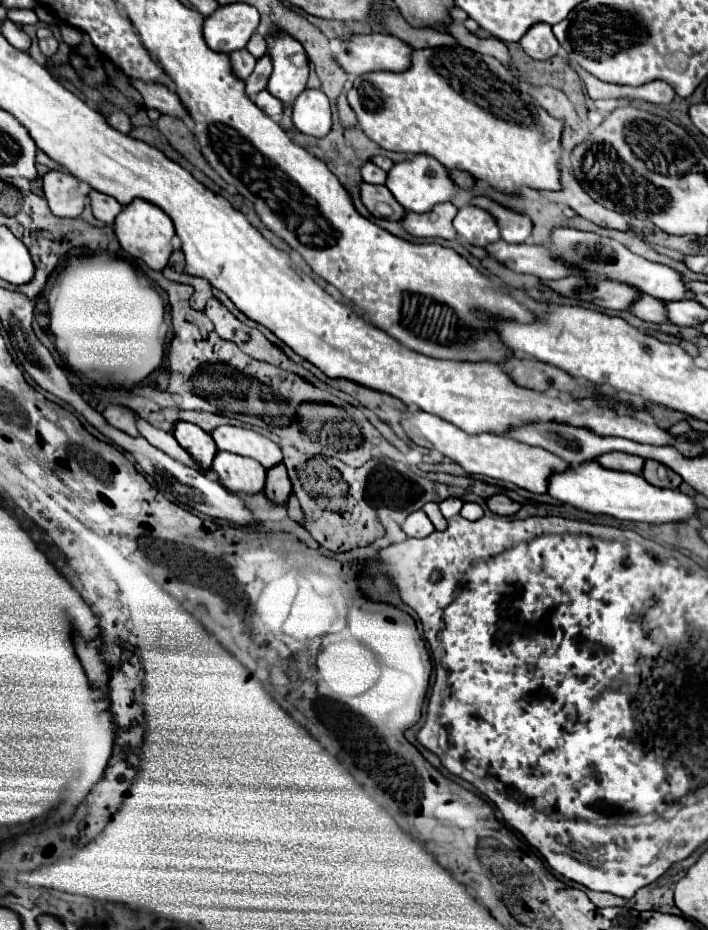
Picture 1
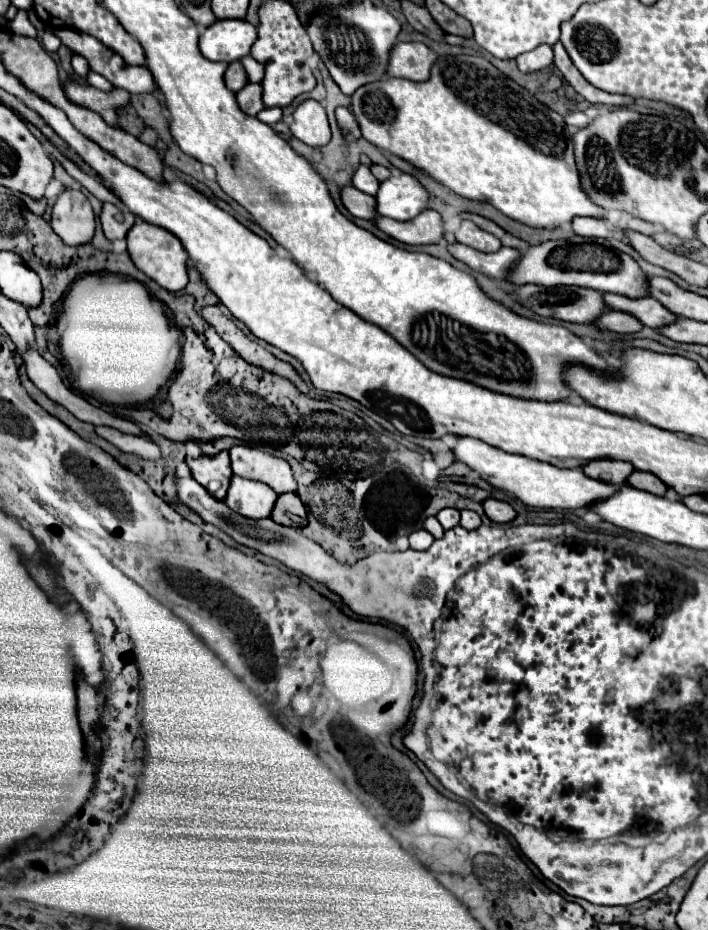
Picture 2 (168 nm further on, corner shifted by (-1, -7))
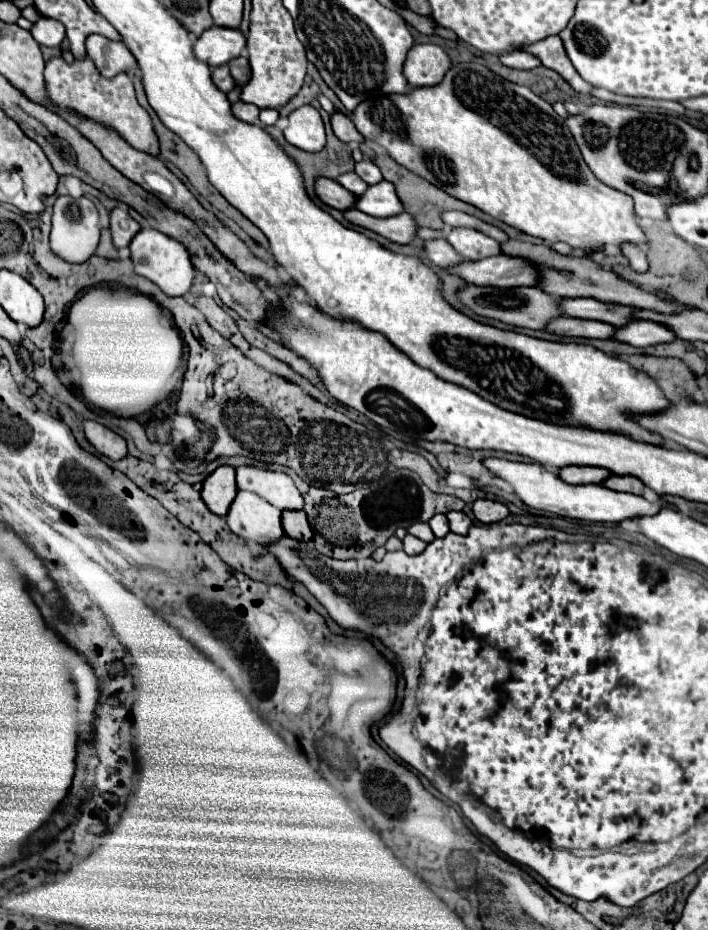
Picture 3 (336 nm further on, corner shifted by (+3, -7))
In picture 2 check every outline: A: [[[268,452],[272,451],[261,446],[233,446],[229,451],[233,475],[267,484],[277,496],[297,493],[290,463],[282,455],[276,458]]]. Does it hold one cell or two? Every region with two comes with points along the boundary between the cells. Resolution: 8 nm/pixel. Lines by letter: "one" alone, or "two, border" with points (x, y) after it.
A: one

